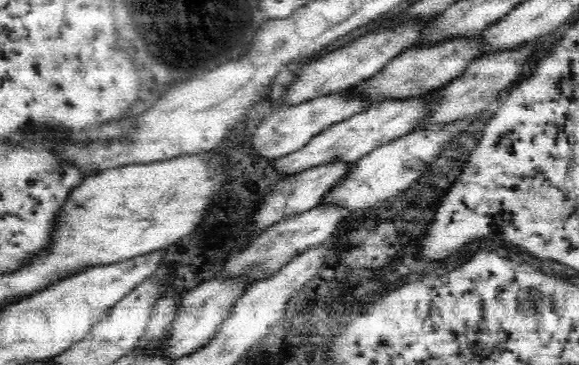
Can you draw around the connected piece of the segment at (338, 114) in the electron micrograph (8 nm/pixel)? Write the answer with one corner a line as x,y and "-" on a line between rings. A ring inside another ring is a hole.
349,87
345,91
337,91
337,94
310,100
306,103
294,107
281,107
274,113
269,112
268,116
252,131
252,148
257,152
257,156
269,159
277,159
301,149
307,145
320,131
327,129
333,123
339,123
353,115
367,109
369,100
363,100
361,96
357,98
354,87

